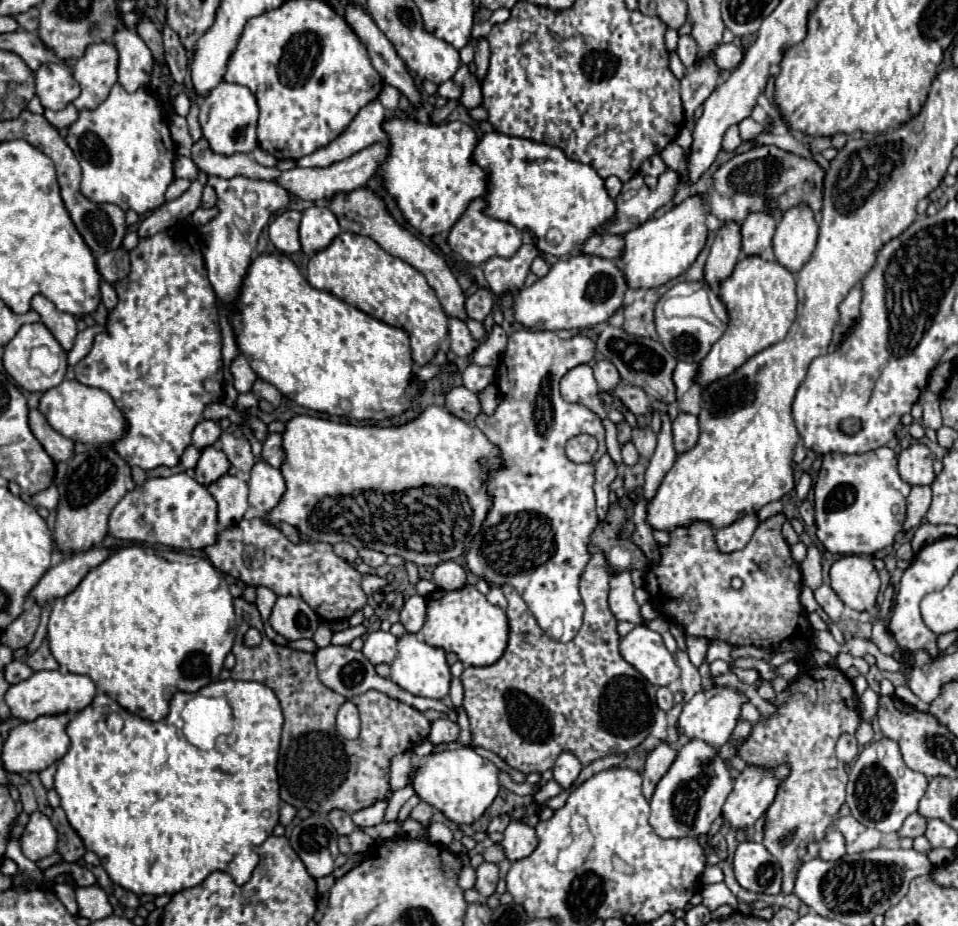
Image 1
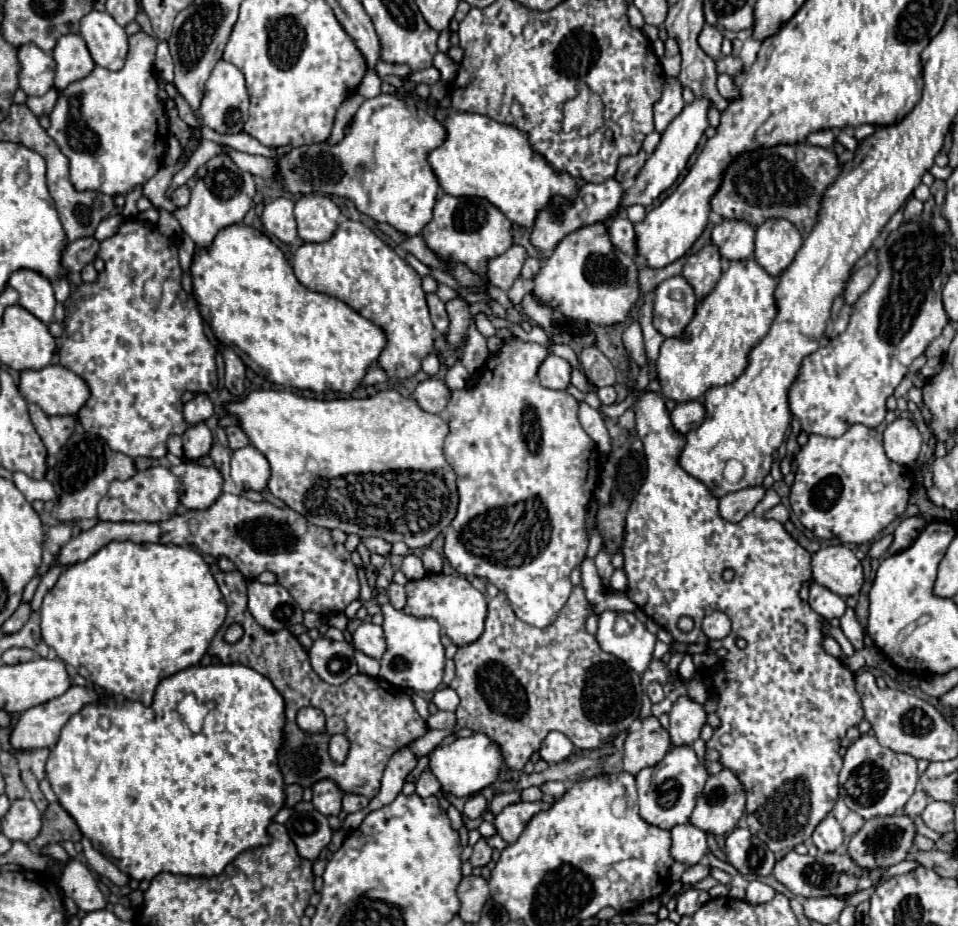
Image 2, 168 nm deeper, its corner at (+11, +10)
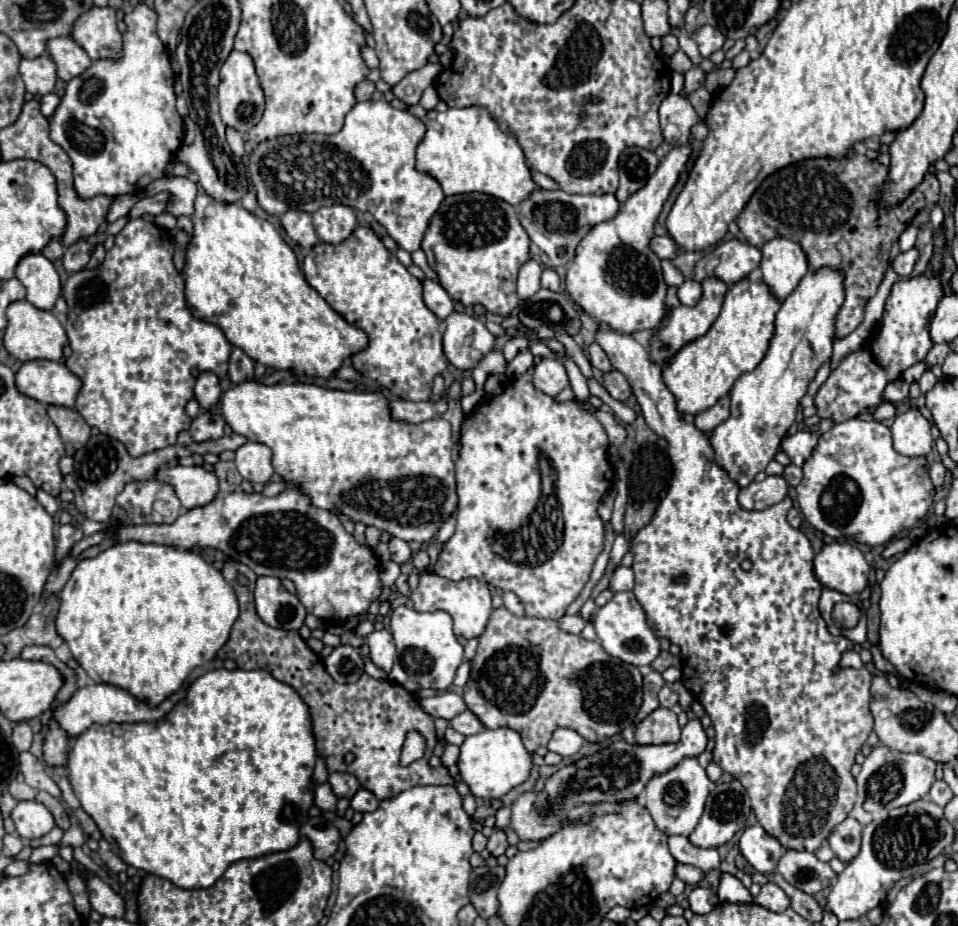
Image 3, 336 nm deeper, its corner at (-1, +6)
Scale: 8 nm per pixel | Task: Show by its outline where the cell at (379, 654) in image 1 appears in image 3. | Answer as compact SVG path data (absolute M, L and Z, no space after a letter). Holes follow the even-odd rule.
M378 630L378 632L372 632L366 638L366 642L370 646L370 660L388 674L392 670L392 662L394 662L394 654L396 654L392 634L388 630Z

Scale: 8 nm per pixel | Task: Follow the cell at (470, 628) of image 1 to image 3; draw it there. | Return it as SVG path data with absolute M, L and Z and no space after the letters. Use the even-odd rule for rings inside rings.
M422 572L420 584L410 598L418 612L434 612L434 610L448 612L456 624L456 636L464 636L464 638L480 636L492 614L492 594L488 590L488 584L480 582L478 578L464 578L454 582L434 572Z

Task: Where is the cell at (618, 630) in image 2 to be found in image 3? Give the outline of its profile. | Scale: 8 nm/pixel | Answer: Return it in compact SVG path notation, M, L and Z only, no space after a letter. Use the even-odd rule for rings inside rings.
M616 592L608 604L604 604L602 608L596 610L592 624L594 624L596 636L602 644L602 648L610 656L614 656L622 662L628 662L634 666L648 666L660 654L660 642L658 642L654 630L650 628L646 612L642 610L634 592Z

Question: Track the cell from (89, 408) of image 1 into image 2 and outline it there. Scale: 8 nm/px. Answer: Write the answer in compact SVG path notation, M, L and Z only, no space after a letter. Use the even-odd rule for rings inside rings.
M50 364L42 370L26 370L20 376L20 394L28 400L38 404L48 416L76 416L80 408L90 398L90 388L82 378L78 378L72 370L66 370L60 364Z

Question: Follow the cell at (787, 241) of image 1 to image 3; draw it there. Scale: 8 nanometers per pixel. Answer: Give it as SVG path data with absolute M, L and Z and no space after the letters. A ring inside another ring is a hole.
M774 238L762 246L762 282L770 288L776 300L784 300L808 272L806 254L788 238Z

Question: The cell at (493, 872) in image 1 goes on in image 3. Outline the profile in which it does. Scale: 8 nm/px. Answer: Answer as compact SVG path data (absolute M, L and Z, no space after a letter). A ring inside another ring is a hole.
M494 830L494 834L488 838L488 852L494 854L494 856L500 856L504 854L504 850L508 848L508 840L506 840L506 834L504 830Z

